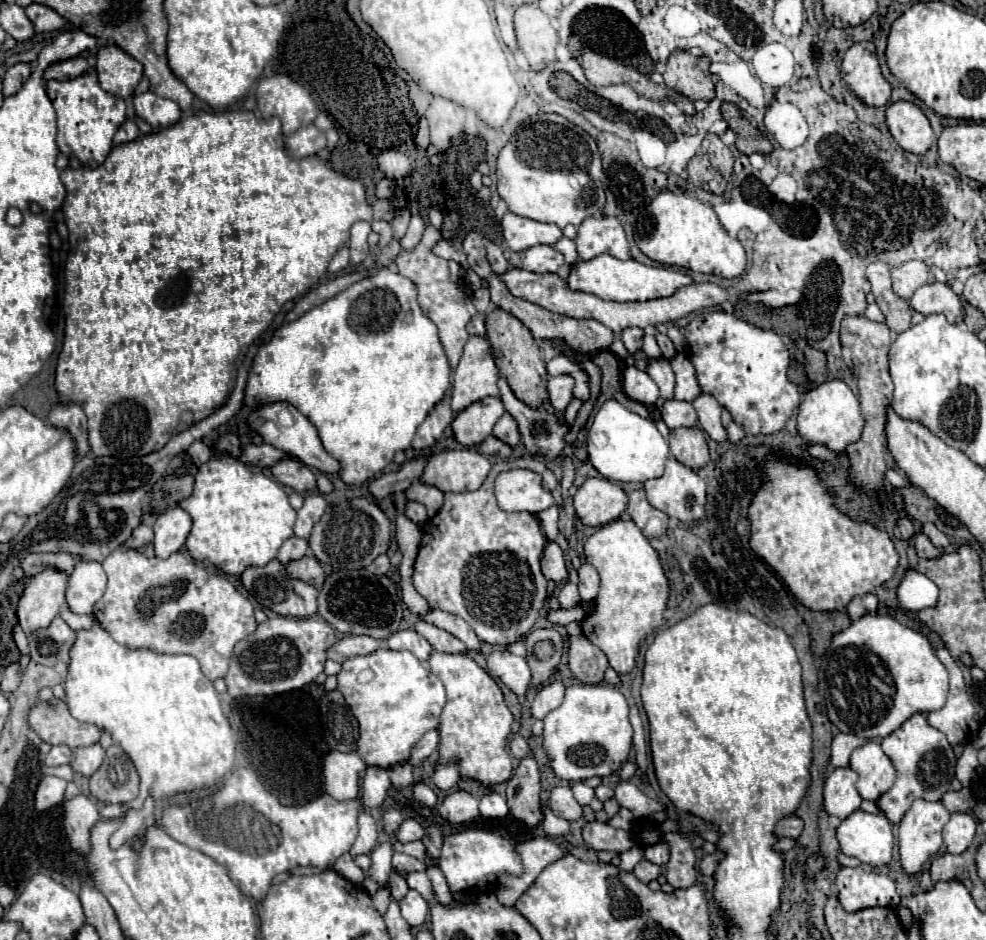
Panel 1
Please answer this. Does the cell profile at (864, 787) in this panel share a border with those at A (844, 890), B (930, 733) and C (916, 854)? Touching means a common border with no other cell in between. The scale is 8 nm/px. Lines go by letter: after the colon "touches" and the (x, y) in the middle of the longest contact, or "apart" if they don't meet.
A: apart
B: touches (893, 765)
C: apart

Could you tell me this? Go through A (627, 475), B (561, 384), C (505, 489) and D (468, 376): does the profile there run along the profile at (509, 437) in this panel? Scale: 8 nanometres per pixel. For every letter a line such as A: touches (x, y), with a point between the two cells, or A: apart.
A: apart
B: apart
C: apart
D: apart

